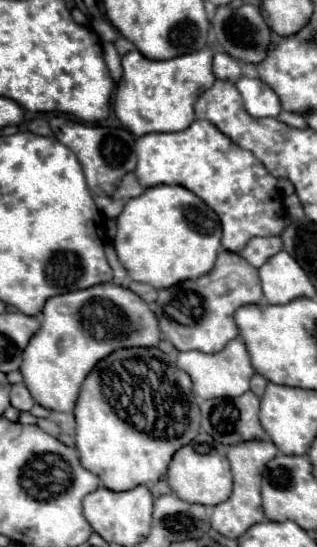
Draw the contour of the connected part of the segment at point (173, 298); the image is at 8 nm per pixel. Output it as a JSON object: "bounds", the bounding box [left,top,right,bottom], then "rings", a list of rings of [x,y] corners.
{"bounds":[150,250,262,354],"rings":[[[224,250],[218,254],[212,272],[208,272],[206,276],[184,280],[172,288],[158,290],[158,298],[150,304],[150,310],[156,314],[160,332],[174,344],[176,350],[200,350],[206,354],[216,354],[228,340],[238,336],[238,328],[232,320],[236,308],[260,302],[262,288],[258,270],[252,268],[236,252]]]}

